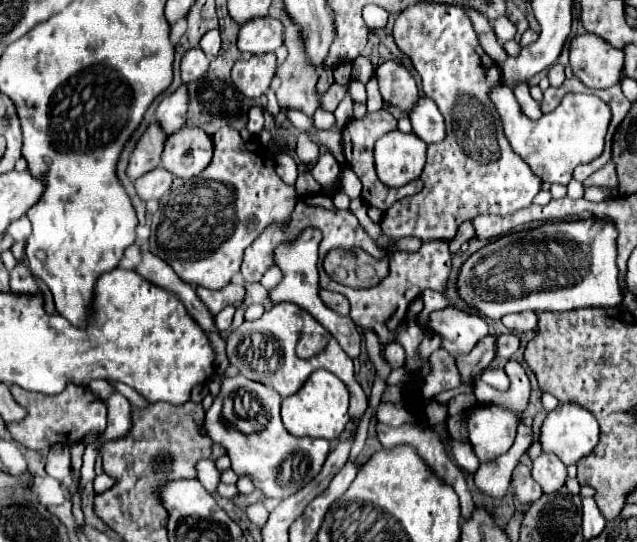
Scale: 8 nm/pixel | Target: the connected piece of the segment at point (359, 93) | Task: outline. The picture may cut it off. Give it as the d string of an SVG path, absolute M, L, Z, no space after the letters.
M352 80L350 81L350 89L351 89L351 96L353 98L354 103L366 103L367 101L367 94L366 94L366 87L363 83L359 81Z

